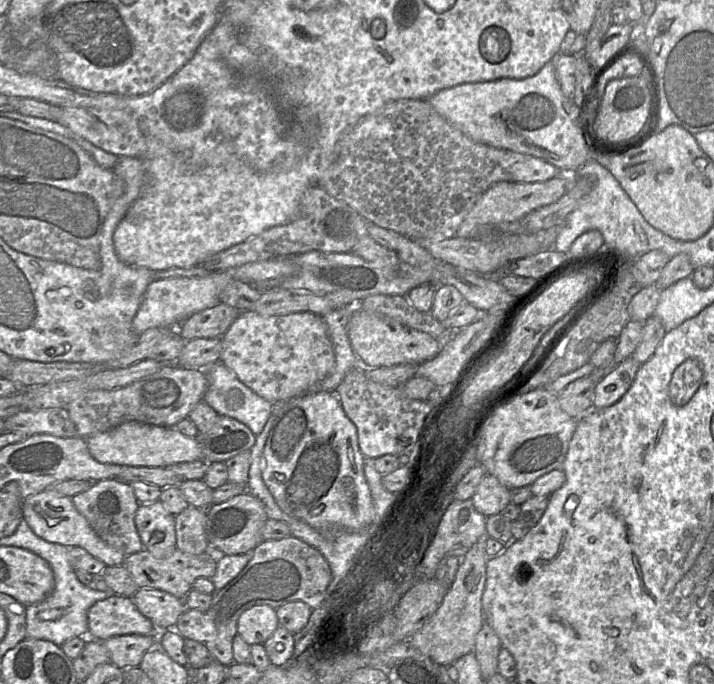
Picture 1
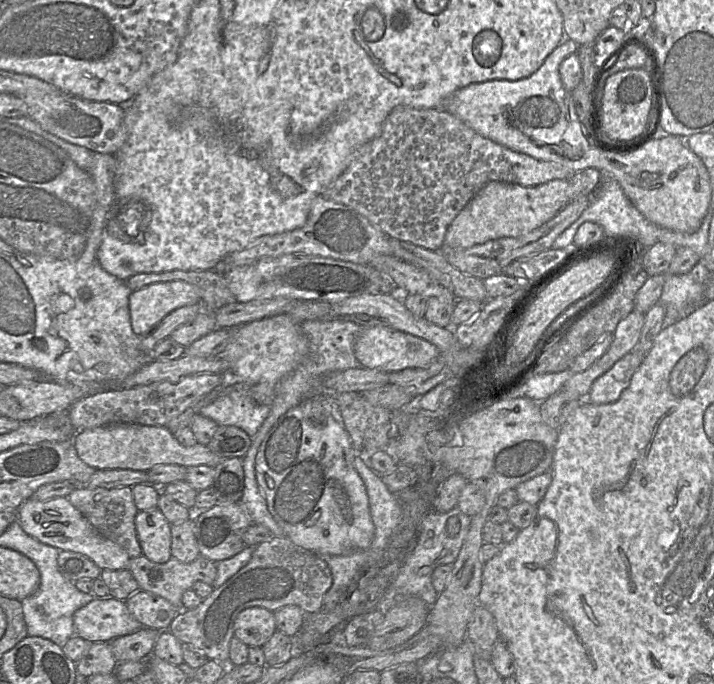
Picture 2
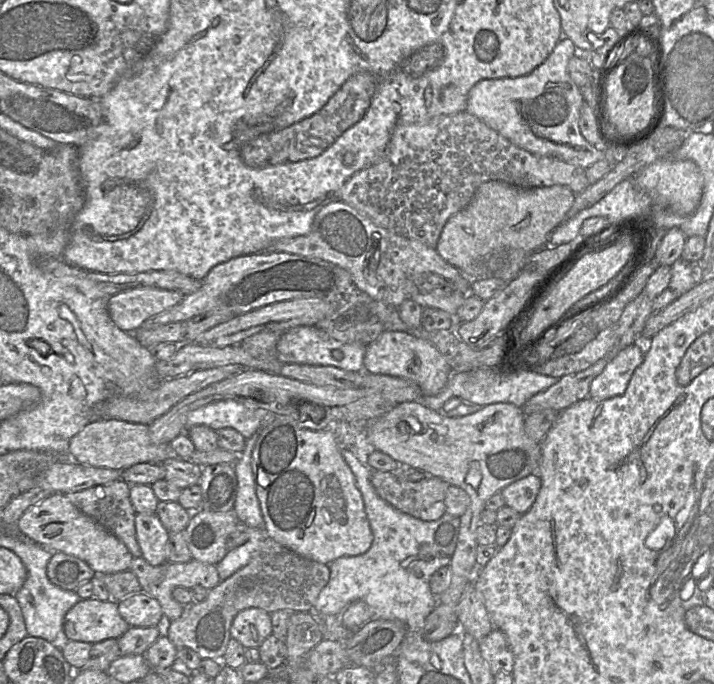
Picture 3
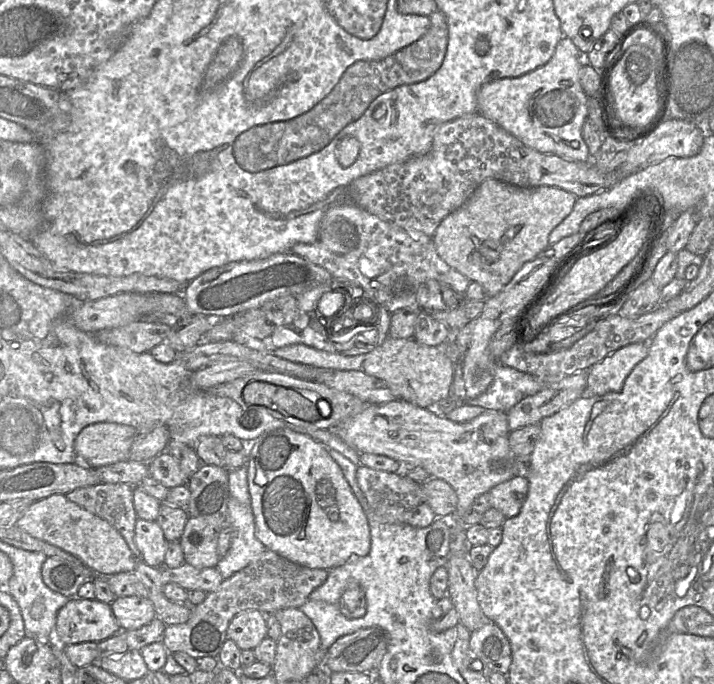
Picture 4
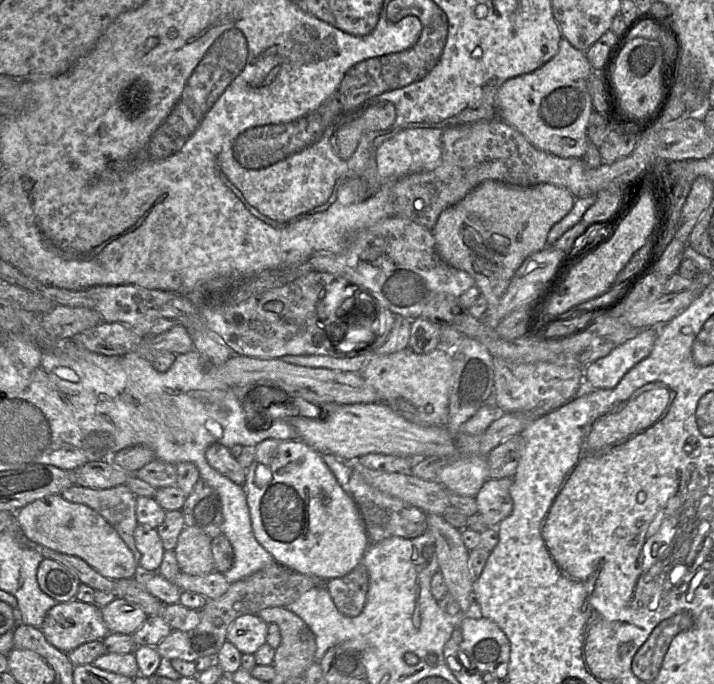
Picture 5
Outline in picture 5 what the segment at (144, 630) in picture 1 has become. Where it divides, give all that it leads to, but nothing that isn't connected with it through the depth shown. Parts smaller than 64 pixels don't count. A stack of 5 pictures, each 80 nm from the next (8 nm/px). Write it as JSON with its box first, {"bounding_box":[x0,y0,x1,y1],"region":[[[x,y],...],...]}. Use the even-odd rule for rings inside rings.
{"bounding_box":[40,599,109,654],"region":[[[75,599],[52,607],[40,629],[52,646],[66,654],[85,643],[102,641],[109,634],[101,608]]]}

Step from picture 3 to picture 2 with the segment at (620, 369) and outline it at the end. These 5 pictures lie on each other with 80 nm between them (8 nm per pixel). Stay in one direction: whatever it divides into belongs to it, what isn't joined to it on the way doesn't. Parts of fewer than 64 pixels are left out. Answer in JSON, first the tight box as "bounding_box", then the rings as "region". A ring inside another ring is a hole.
{"bounding_box":[586,349,644,405],"region":[[[638,349],[624,355],[594,381],[586,400],[597,405],[617,401],[629,386],[634,372],[644,359],[644,355]]]}

